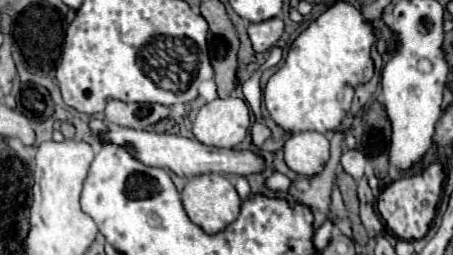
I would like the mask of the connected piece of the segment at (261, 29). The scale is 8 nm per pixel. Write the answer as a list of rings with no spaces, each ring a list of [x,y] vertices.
[[[276,17],[276,19],[268,19],[264,23],[252,23],[248,27],[248,37],[252,41],[252,49],[256,53],[264,53],[268,49],[272,49],[278,39],[284,33],[284,23]]]

